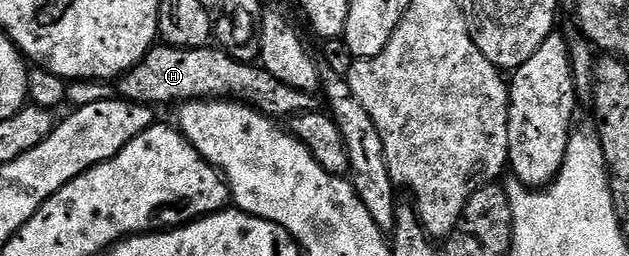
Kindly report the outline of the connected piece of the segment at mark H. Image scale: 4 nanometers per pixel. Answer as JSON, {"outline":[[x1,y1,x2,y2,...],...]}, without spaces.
{"outline":[[154,44,149,54,135,63,133,69,128,69,116,85,124,100,150,107,169,105,172,101,184,103,233,98,252,105,264,117,274,119,292,119,299,113,311,113,318,108,318,98,314,94,287,87,287,83,275,79,275,75,262,69,260,64,237,61,220,47,176,49,174,45]]}

